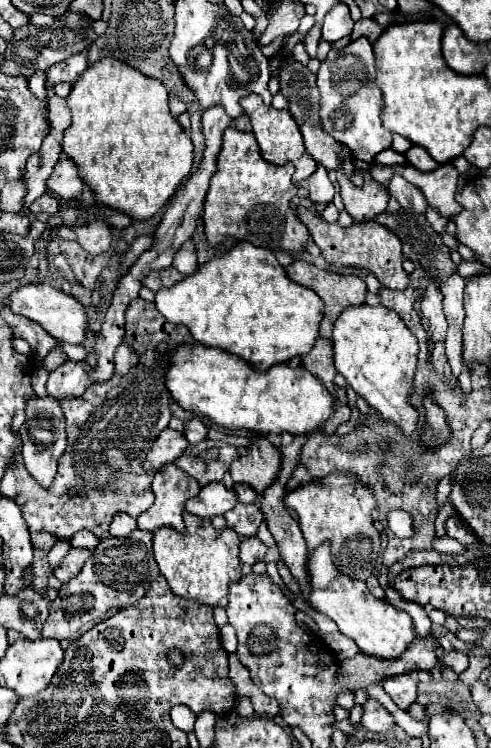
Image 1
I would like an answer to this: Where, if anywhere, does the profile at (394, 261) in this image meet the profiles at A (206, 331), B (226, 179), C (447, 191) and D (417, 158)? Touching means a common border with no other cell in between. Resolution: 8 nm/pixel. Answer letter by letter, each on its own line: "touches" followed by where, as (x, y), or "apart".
A: apart
B: touches (302, 222)
C: apart
D: apart

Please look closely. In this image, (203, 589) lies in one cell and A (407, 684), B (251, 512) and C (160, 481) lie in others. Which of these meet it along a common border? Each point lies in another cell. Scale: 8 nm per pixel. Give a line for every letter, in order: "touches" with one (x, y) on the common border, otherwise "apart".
A: apart
B: touches (235, 532)
C: touches (172, 526)

